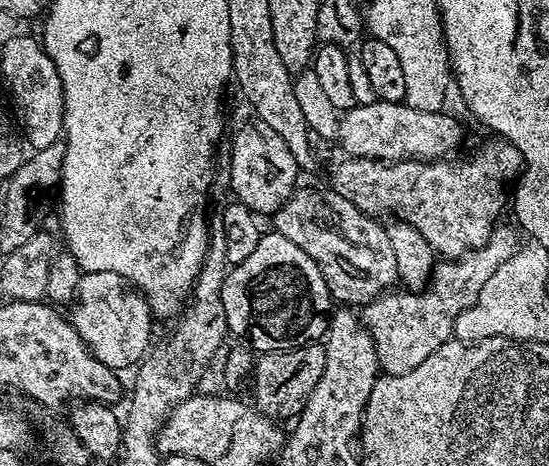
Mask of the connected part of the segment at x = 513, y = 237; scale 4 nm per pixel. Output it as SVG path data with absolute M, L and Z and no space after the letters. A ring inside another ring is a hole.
M498 224L487 244L467 252L461 258L441 260L433 267L428 286L416 292L386 292L363 308L363 322L377 349L377 361L385 374L402 374L419 368L431 352L435 352L454 337L455 320L479 300L483 284L518 249L518 231L512 225Z

